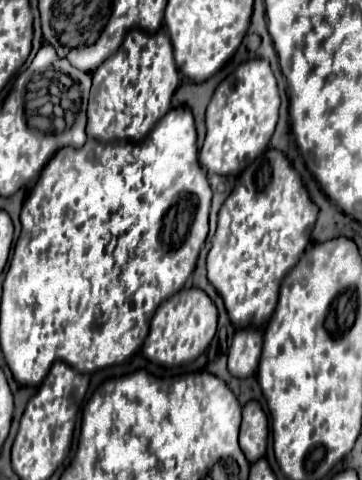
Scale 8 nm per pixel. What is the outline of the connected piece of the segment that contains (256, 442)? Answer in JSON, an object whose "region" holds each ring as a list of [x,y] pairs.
{"region":[[[250,401],[242,411],[242,427],[240,427],[240,447],[250,463],[258,461],[266,455],[268,447],[268,417],[262,411],[258,401]]]}

